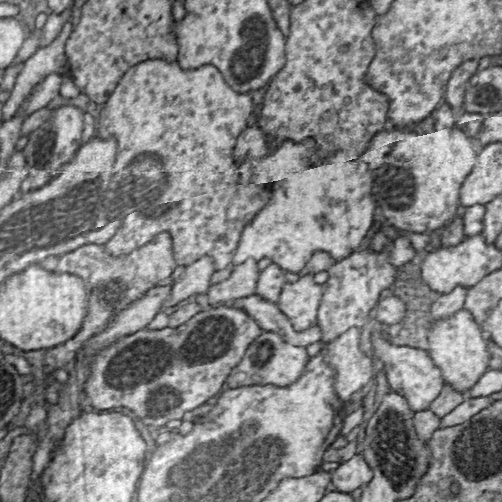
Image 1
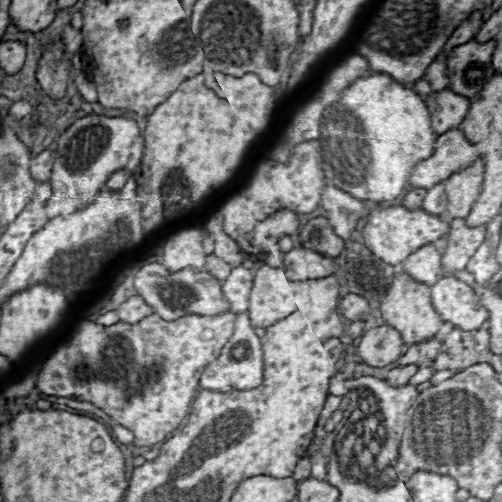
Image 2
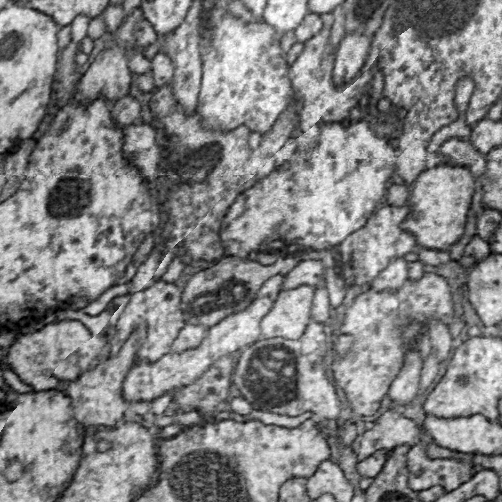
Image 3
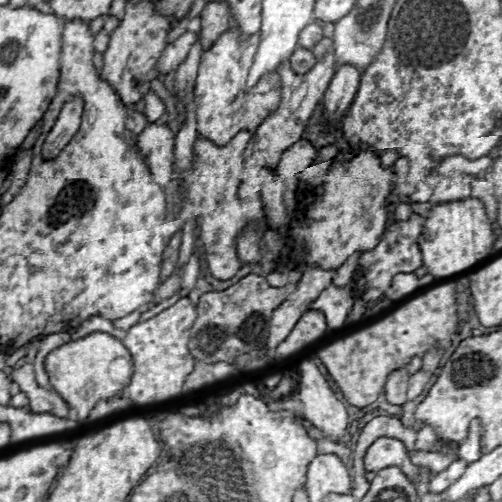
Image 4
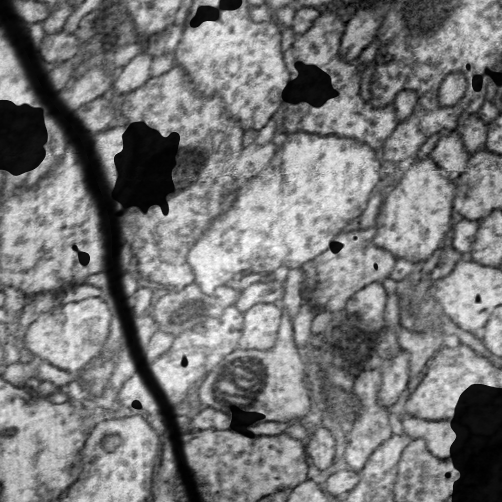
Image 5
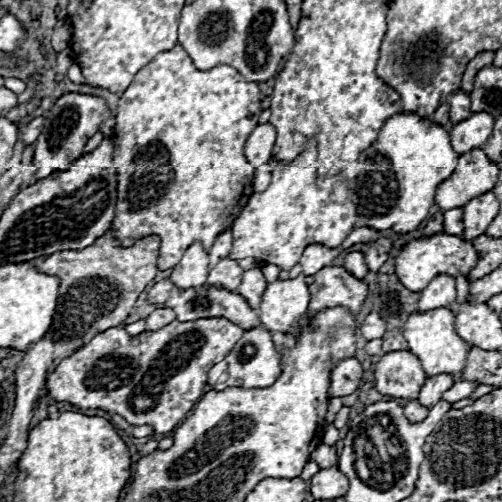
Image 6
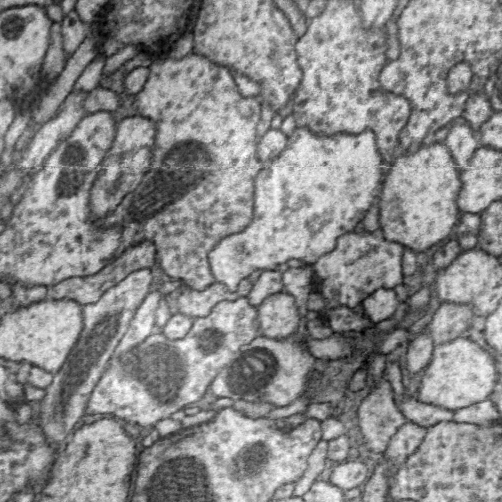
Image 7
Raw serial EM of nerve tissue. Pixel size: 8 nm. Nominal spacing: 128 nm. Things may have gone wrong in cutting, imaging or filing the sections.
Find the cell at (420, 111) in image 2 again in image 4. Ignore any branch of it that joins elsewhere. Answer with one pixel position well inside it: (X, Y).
(458, 235)

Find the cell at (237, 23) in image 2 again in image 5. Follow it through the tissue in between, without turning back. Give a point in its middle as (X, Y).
(229, 56)

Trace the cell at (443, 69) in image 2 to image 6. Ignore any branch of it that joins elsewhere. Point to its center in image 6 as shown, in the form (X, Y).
(460, 108)

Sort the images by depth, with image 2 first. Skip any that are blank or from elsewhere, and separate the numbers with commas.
2, 6, 1, 7, 5, 3, 4

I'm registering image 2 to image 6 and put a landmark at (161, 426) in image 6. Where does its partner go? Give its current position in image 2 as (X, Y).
(156, 429)

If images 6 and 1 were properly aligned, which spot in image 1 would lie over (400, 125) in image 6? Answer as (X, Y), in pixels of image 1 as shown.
(384, 130)

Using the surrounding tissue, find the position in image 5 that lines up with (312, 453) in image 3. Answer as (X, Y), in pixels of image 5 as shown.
(289, 468)

